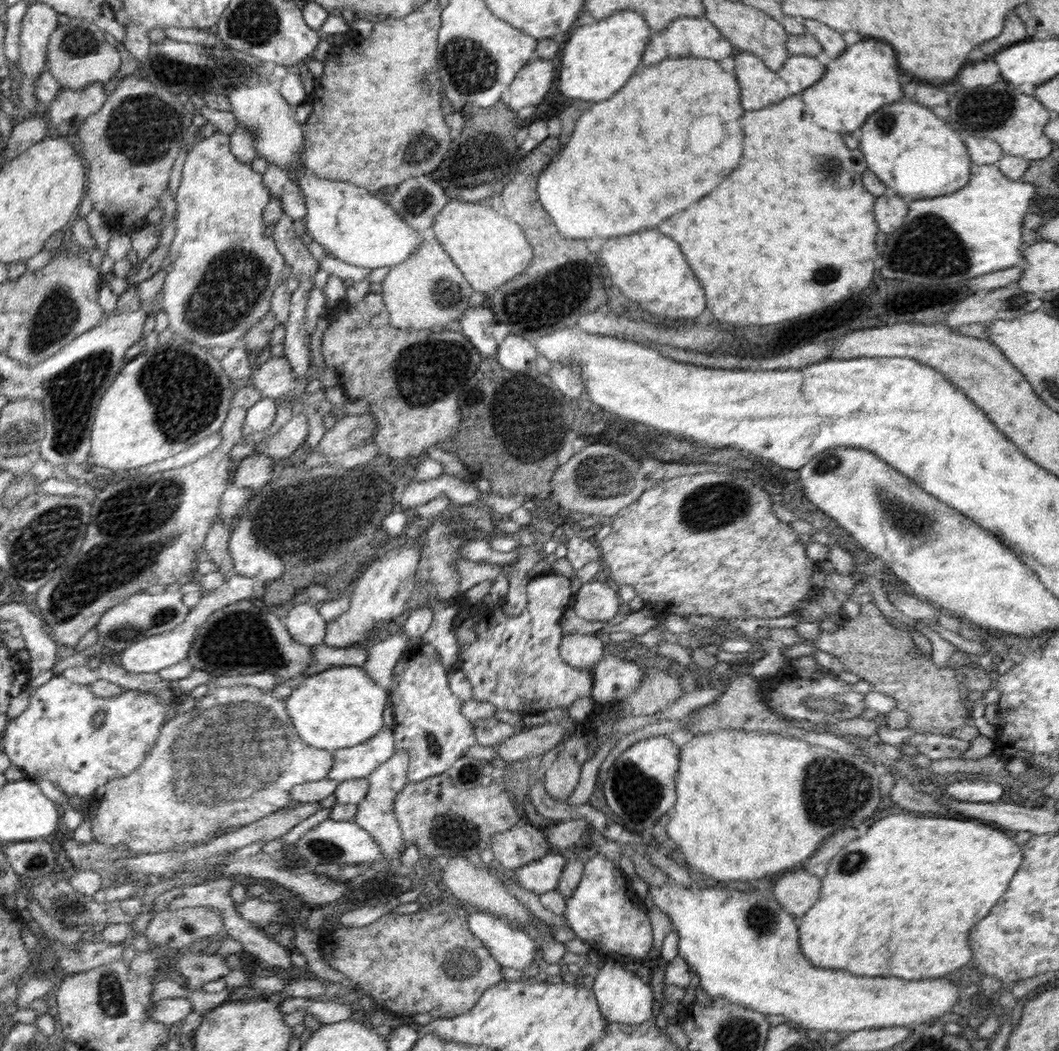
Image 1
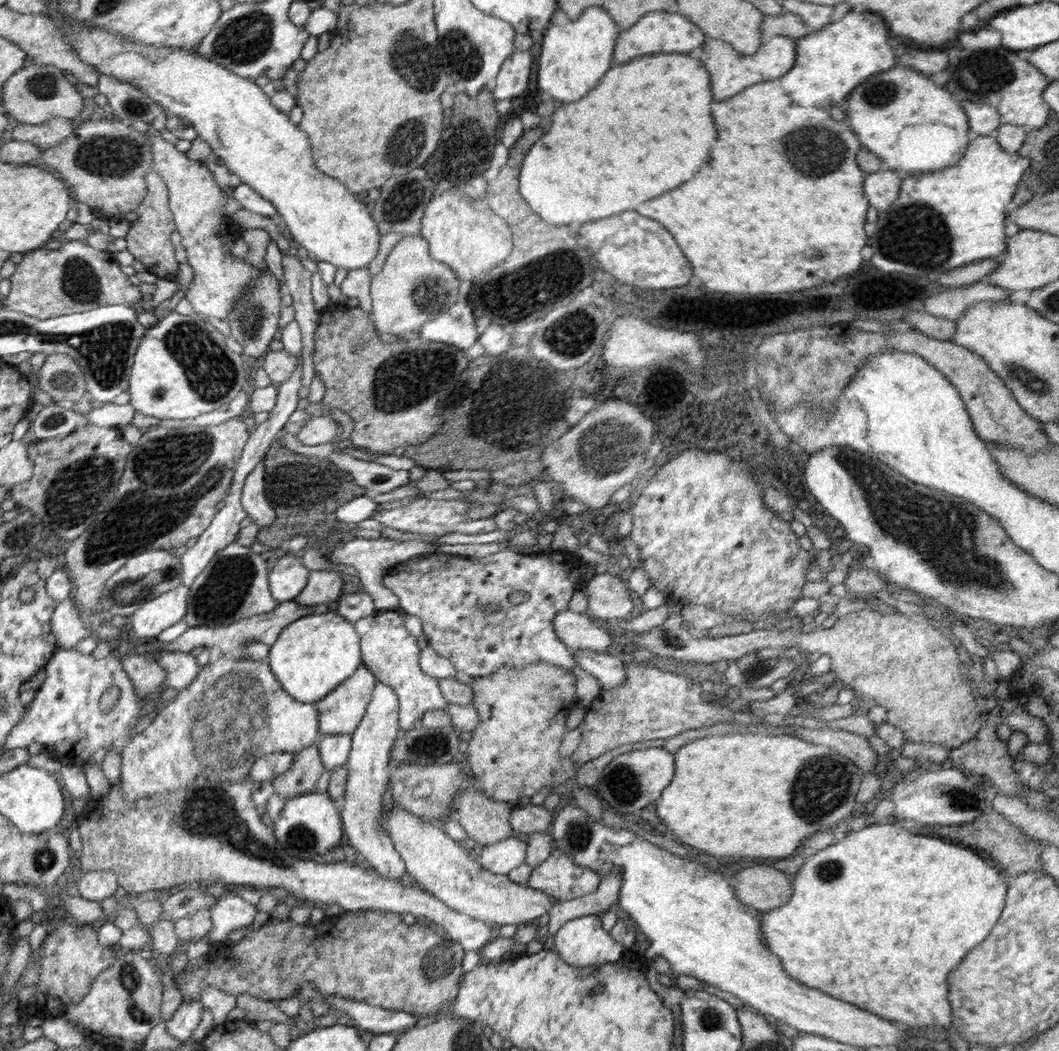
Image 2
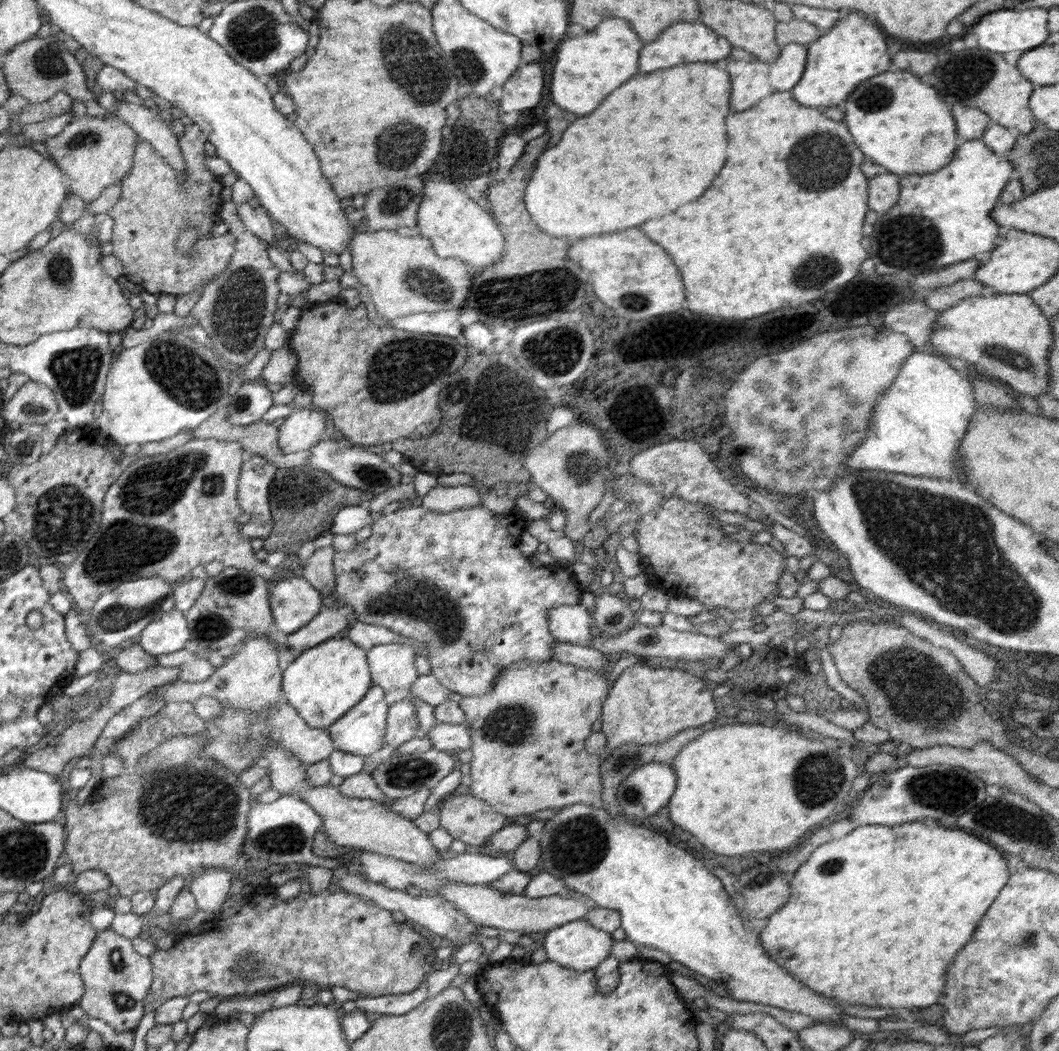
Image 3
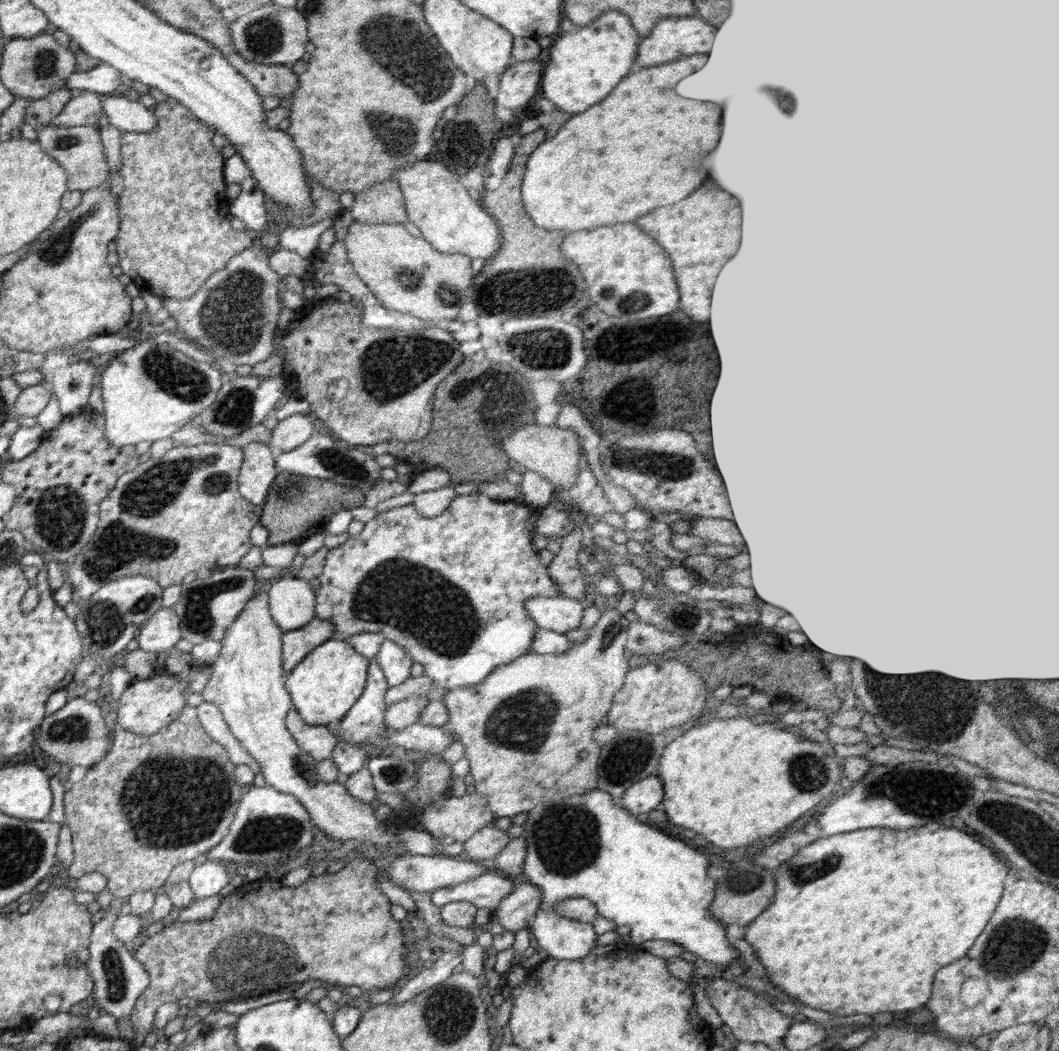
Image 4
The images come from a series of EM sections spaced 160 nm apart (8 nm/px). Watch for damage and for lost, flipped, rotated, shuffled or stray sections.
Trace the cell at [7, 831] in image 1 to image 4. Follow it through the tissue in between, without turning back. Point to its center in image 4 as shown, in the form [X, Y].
[23, 791]

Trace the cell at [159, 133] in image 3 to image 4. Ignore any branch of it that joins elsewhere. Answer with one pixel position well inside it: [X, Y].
[129, 116]

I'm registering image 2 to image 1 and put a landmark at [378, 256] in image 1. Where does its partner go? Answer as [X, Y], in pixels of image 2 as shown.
[368, 265]

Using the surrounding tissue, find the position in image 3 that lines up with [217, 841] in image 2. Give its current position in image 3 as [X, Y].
[214, 839]

